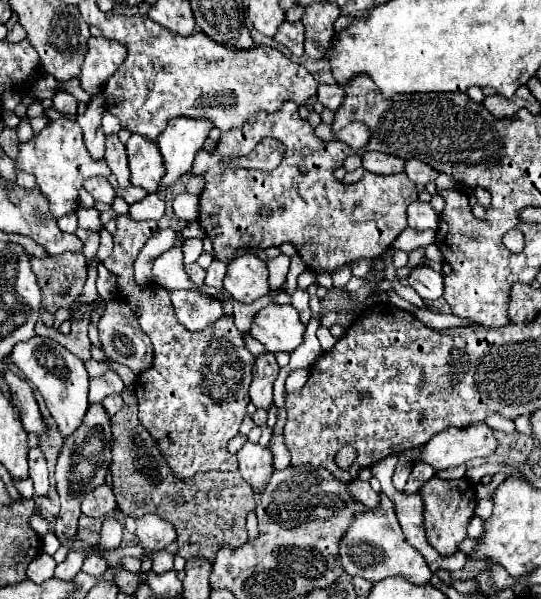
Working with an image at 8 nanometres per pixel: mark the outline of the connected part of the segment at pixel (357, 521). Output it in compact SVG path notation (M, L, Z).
M386 495L380 497L380 505L376 509L354 513L350 527L344 531L344 537L340 539L338 553L342 567L348 575L360 575L372 583L378 583L392 575L400 575L410 583L428 583L432 577L432 571L424 557L406 543L394 513L394 503Z

